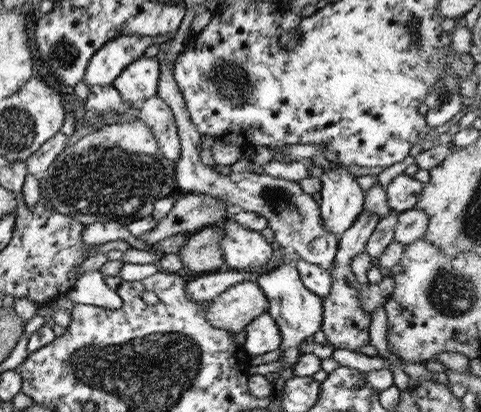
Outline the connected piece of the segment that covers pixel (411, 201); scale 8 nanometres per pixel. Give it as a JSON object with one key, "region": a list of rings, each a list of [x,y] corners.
{"region":[[[395,176],[387,188],[387,206],[391,212],[401,213],[415,209],[424,184],[414,176]]]}

